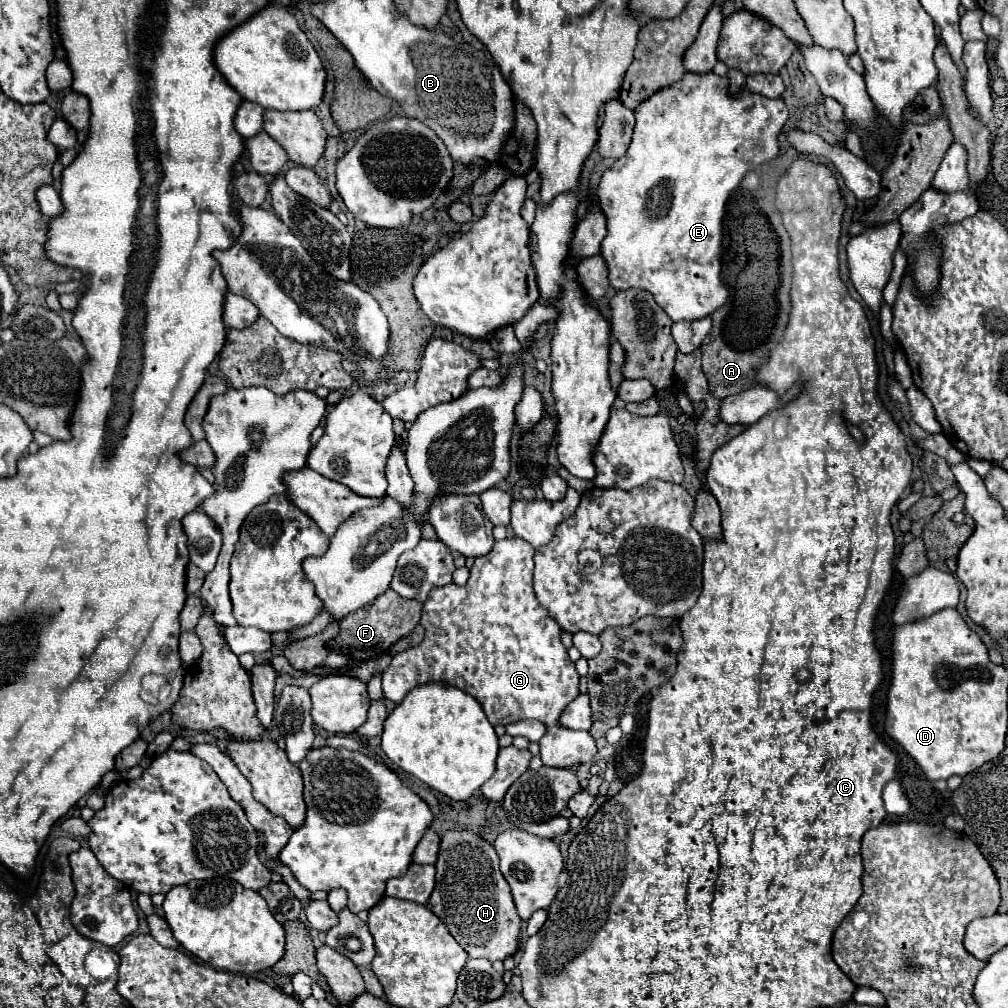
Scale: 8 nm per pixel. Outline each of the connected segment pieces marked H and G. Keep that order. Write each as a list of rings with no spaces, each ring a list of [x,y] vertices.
[[[447,832],[435,868],[437,886],[427,908],[445,922],[447,930],[469,958],[487,958],[495,962],[513,956],[519,948],[521,918],[515,910],[507,880],[499,872],[495,848],[473,832]]]
[[[515,536],[497,540],[489,554],[475,560],[465,586],[451,582],[431,590],[421,618],[421,624],[425,626],[425,638],[419,646],[393,656],[389,668],[383,672],[383,694],[387,700],[399,704],[407,692],[419,684],[451,684],[471,694],[481,704],[487,720],[493,726],[507,726],[525,718],[541,720],[547,726],[547,734],[541,738],[541,762],[553,768],[575,768],[591,762],[597,754],[597,746],[589,732],[577,732],[559,726],[559,714],[571,700],[579,696],[579,674],[567,654],[567,648],[561,644],[561,626],[549,614],[549,610],[539,604],[533,592],[533,554],[535,548],[523,538]]]

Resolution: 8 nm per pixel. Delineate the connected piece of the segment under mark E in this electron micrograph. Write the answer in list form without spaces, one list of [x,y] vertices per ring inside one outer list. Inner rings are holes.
[[[713,72],[705,74],[705,76],[695,76],[695,74],[685,74],[683,80],[659,90],[657,94],[653,94],[651,98],[647,98],[647,102],[641,102],[635,108],[635,116],[637,116],[637,124],[635,124],[635,132],[633,132],[633,140],[627,148],[627,154],[619,160],[615,160],[615,164],[611,168],[607,168],[601,176],[599,188],[597,188],[597,196],[599,196],[599,208],[607,218],[607,236],[601,242],[601,256],[607,264],[609,270],[609,284],[615,290],[625,290],[625,288],[643,288],[647,292],[653,294],[655,302],[669,314],[669,318],[673,322],[679,320],[699,320],[705,318],[709,314],[713,314],[719,306],[723,306],[723,302],[727,302],[727,290],[721,284],[721,228],[723,228],[723,216],[725,216],[725,202],[729,200],[731,192],[739,186],[741,178],[757,168],[759,164],[775,158],[779,154],[779,134],[787,122],[787,106],[781,98],[771,100],[765,96],[755,96],[751,94],[747,88],[743,92],[739,92],[737,96],[729,96],[729,78],[727,76],[715,76]]]

